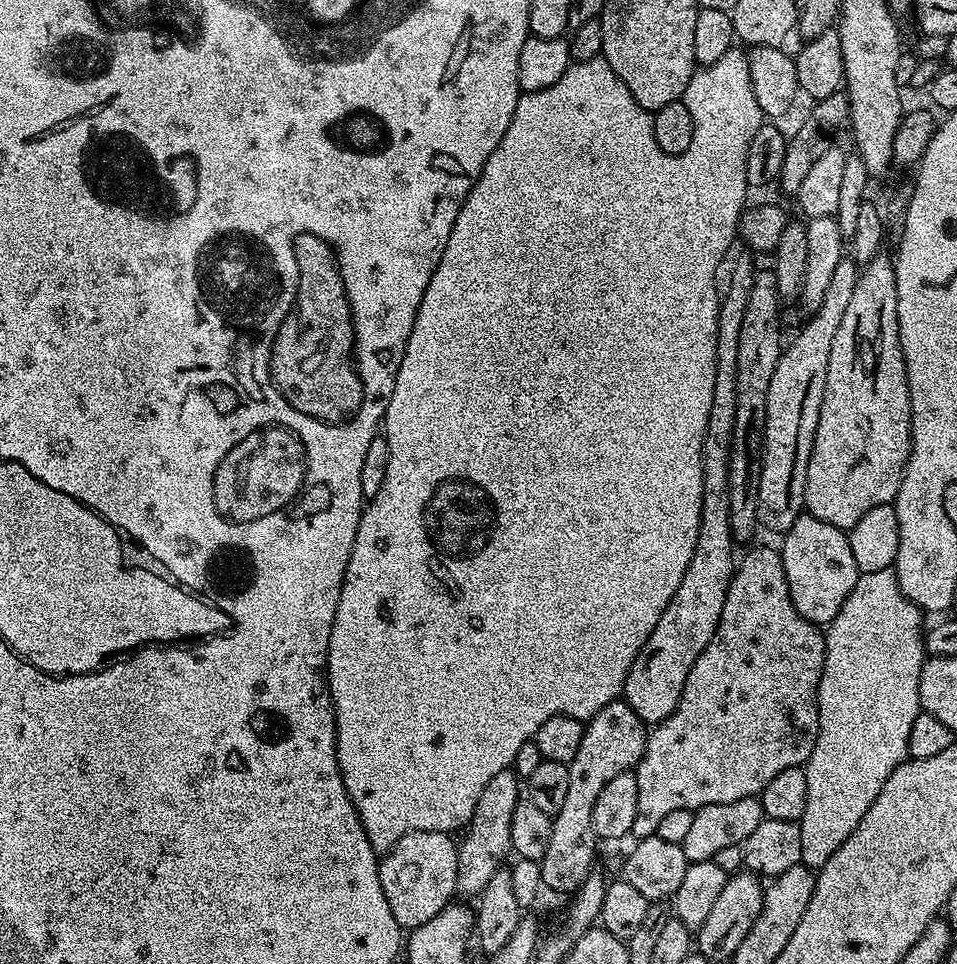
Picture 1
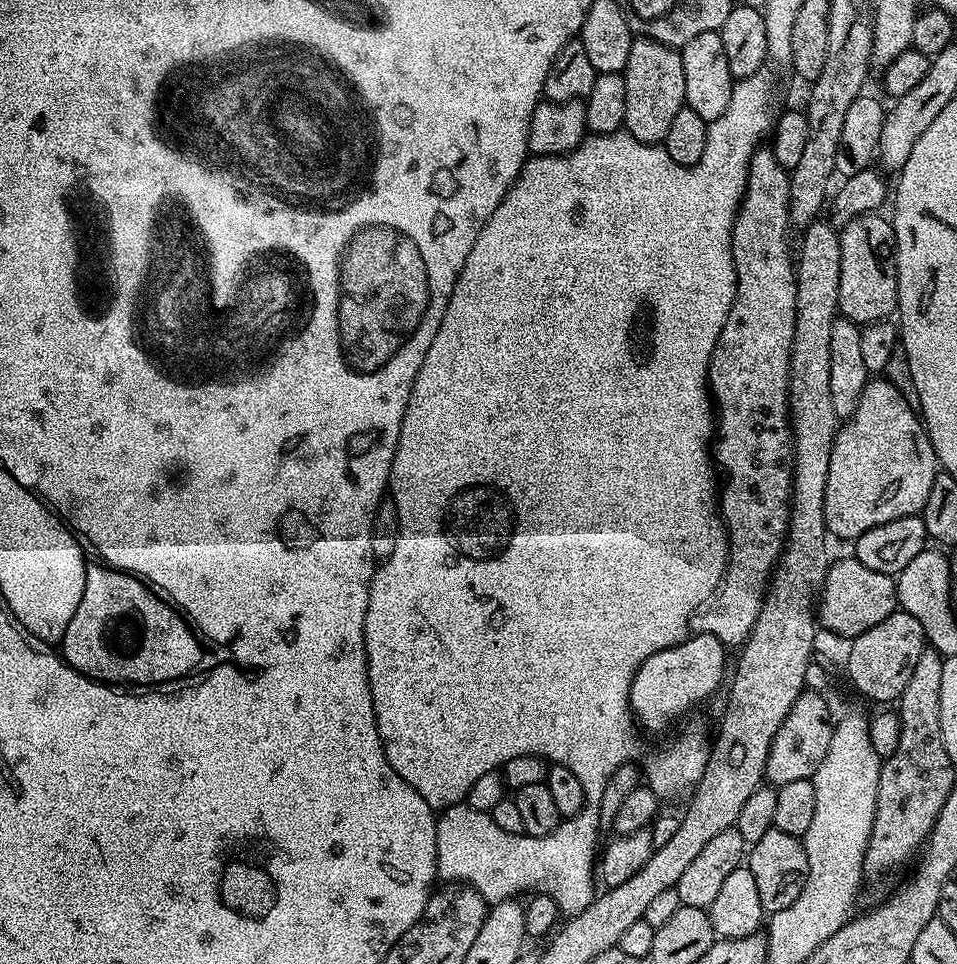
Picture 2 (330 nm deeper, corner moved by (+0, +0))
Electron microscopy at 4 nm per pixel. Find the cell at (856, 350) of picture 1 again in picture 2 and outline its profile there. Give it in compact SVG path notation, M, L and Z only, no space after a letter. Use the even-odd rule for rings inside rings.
M869 379L854 414L843 421L832 444L830 474L824 491L825 529L833 537L854 542L866 534L866 530L874 530L874 526L894 522L894 518L921 515L930 498L930 486L934 486L937 471L938 461L918 412L907 405L906 399L889 380Z

